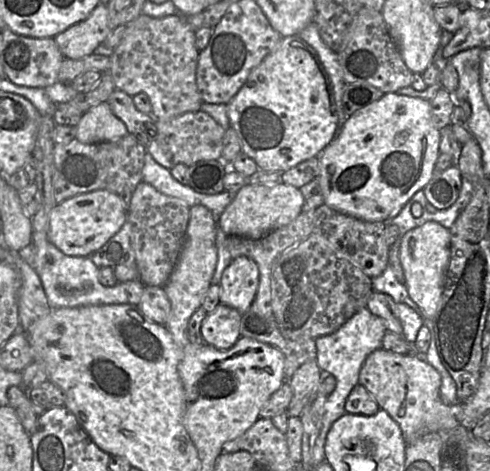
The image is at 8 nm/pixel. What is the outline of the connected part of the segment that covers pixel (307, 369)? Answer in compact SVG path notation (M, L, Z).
M316 360L304 363L294 372L288 380L292 389L292 399L286 411L288 416L300 417L303 407L321 379L322 371Z

